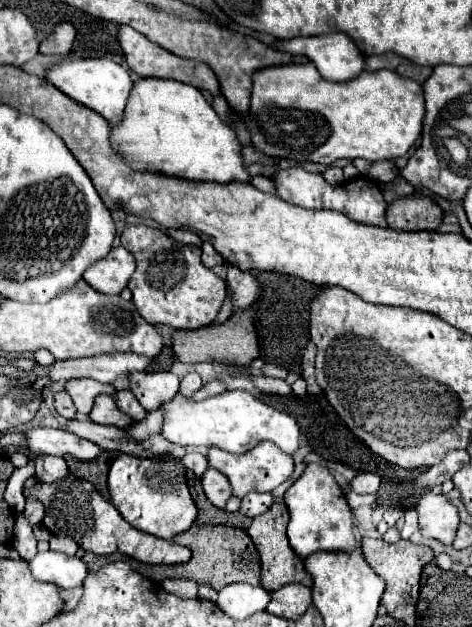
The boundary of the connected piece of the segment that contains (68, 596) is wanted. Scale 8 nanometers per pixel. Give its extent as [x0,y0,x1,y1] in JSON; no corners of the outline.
[61,587,83,611]

